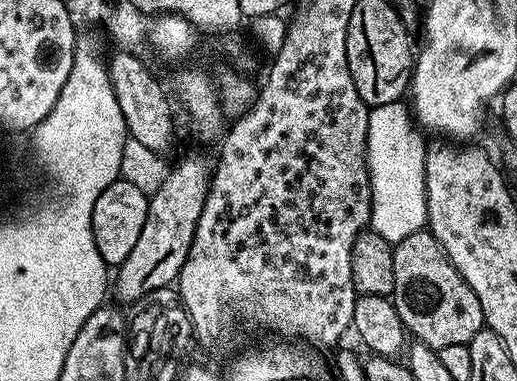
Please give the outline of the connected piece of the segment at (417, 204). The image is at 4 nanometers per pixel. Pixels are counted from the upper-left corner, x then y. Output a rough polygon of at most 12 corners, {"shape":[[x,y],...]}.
{"shape":[[403,101],[369,109],[369,225],[427,225],[428,144]]}

